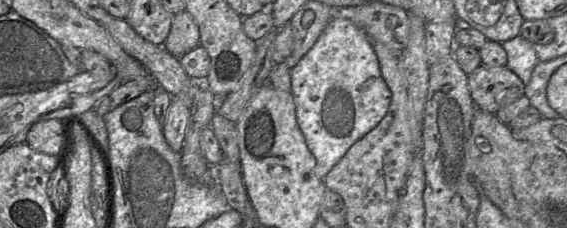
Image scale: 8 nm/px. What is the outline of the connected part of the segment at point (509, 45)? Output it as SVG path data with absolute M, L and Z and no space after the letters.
M517 35L513 39L502 43L504 50L507 53L507 67L513 71L526 86L532 72L539 62L536 51L533 48L533 43Z

